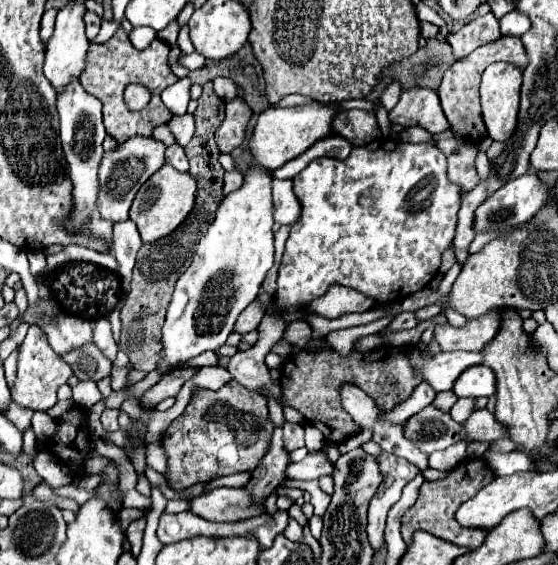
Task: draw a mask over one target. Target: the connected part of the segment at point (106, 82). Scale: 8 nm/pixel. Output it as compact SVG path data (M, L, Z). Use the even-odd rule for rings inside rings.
M123 27L113 35L111 41L97 45L91 43L87 53L87 69L81 75L81 85L85 91L93 97L97 97L103 103L103 123L109 137L113 137L117 143L123 143L125 139L133 135L151 135L155 127L171 121L171 111L161 101L161 91L177 81L173 71L167 65L169 45L161 39L155 39L147 49L137 51L131 41L127 39L127 33ZM129 83L143 83L151 91L151 101L141 111L129 111L123 101L123 91Z

